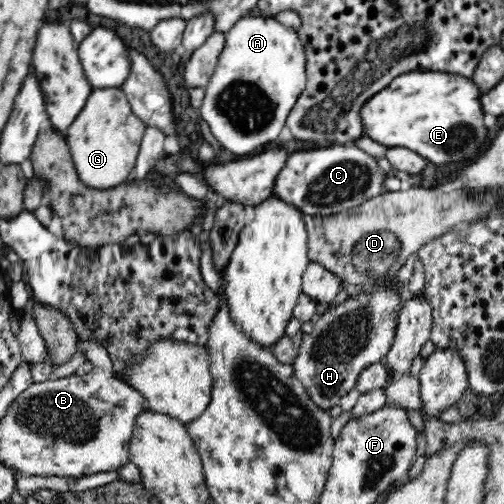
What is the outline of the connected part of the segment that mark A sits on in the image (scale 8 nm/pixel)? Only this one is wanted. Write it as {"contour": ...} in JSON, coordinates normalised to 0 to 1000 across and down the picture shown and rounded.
{"contour":[[[542,32],[476,36],[446,69],[446,89],[435,107],[425,143],[405,173],[405,198],[395,214],[397,236],[409,244],[440,298],[472,310],[504,298],[524,298],[548,282],[567,250],[575,222],[599,190],[609,165],[607,113],[595,65],[556,48]]]}

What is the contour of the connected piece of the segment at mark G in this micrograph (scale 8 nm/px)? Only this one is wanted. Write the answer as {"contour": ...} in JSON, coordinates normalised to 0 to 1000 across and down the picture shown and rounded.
{"contour":[[[187,175],[165,222],[131,262],[137,306],[161,365],[185,377],[218,377],[250,365],[272,323],[290,256],[282,238],[266,232],[238,175]]]}

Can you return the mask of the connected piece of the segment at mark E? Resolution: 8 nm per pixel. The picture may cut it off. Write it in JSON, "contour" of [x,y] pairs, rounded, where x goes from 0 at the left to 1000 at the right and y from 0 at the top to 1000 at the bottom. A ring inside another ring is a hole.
{"contour":[[[887,143],[794,147],[720,216],[728,270],[762,292],[798,292],[867,331],[929,325],[974,290],[952,173],[938,155]]]}

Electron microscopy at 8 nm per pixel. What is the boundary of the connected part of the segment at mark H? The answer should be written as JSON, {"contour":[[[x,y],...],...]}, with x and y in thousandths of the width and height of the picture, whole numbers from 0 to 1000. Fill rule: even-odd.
{"contour":[[[754,563],[724,567],[722,581],[696,587],[685,601],[643,621],[625,637],[625,651],[601,667],[589,704],[579,716],[585,750],[601,762],[607,782],[631,810],[649,813],[675,802],[675,790],[708,766],[720,734],[742,720],[760,718],[778,683],[788,619],[802,591],[790,597],[780,569],[762,575]]]}

